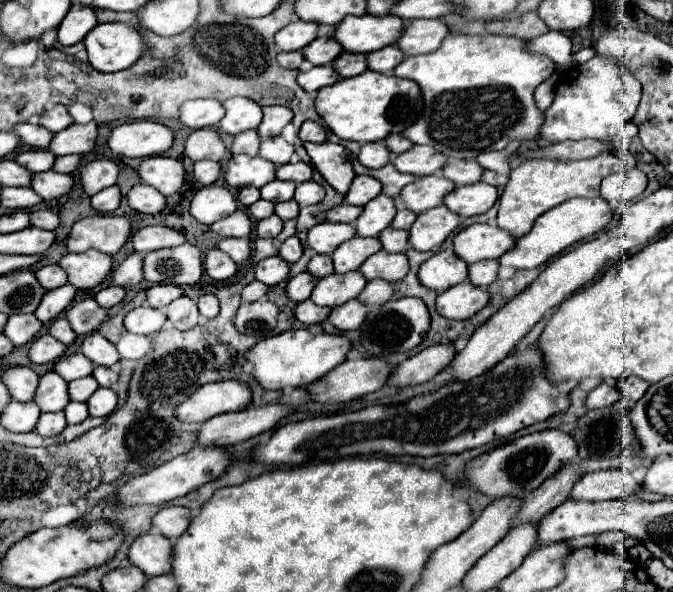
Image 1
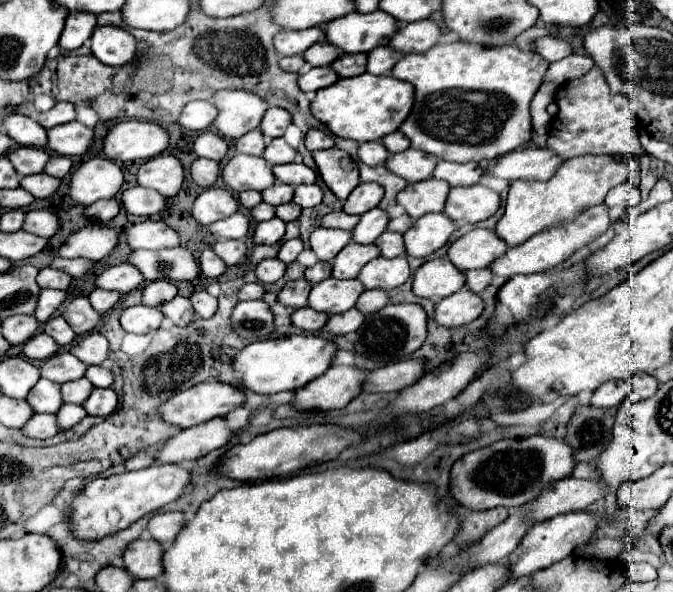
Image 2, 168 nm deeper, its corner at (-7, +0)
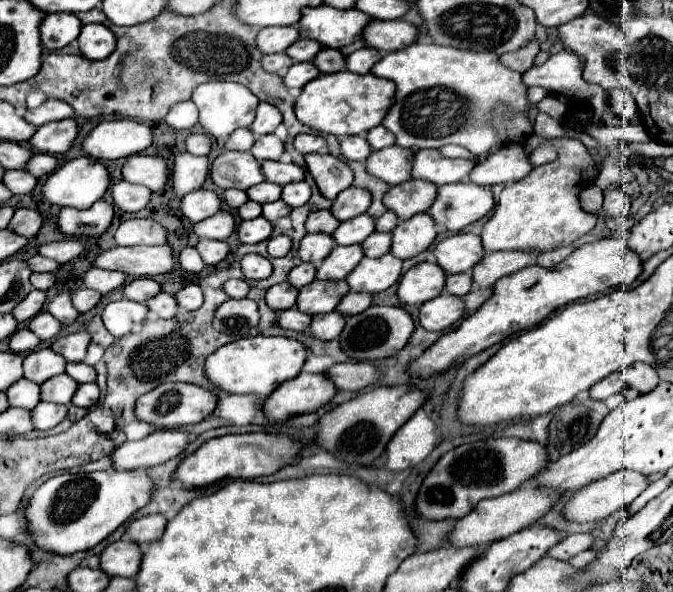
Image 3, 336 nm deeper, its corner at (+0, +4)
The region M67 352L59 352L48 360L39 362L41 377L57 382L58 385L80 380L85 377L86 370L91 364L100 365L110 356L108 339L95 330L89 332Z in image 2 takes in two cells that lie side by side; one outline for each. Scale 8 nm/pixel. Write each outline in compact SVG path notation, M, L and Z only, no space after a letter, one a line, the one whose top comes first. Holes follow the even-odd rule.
M95 330L89 332L85 338L81 339L75 346L69 348L70 353L77 356L84 364L100 365L110 356L110 344L108 339Z
M70 351L56 353L54 356L48 357L48 360L39 362L38 367L41 377L57 382L58 385L80 380L85 377L88 369L87 364L84 364Z

